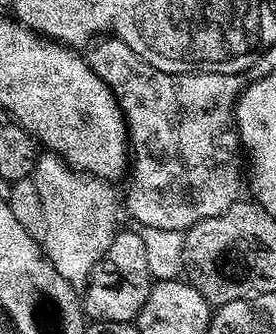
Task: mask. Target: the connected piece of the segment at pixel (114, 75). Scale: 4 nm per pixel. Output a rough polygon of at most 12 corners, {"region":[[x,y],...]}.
{"region":[[96,39],[127,123],[127,212],[186,233],[241,196],[244,77]]}

